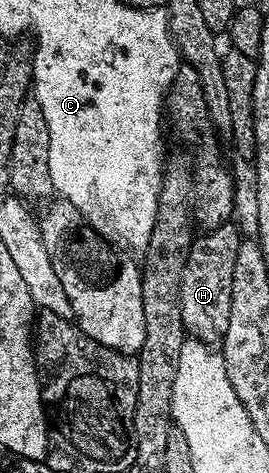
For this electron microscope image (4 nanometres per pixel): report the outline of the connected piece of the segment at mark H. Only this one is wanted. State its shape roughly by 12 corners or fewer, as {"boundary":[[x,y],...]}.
{"boundary":[[231,222],[196,239],[183,265],[184,333],[223,346],[235,269]]}

